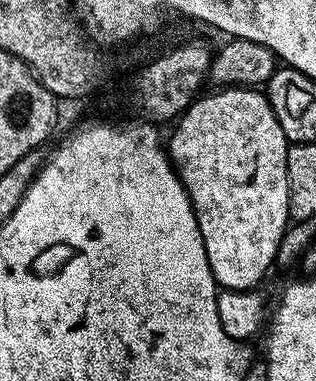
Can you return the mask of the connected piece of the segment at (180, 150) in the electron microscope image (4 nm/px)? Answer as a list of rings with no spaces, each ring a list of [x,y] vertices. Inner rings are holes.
[[[224,87],[219,91],[212,91],[209,97],[197,96],[196,100],[184,110],[182,116],[175,122],[176,130],[172,133],[172,142],[167,142],[166,152],[172,162],[173,169],[180,176],[180,182],[188,193],[192,209],[196,212],[198,227],[202,231],[202,243],[206,247],[206,259],[212,268],[212,274],[220,289],[243,289],[252,291],[256,284],[268,273],[271,265],[277,264],[276,252],[280,240],[284,238],[284,230],[290,224],[288,215],[288,180],[286,179],[286,155],[290,142],[286,135],[282,135],[282,127],[278,127],[278,119],[274,119],[274,111],[270,107],[267,96],[256,87]]]

